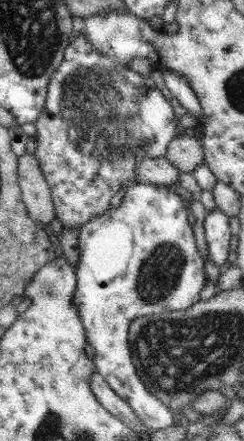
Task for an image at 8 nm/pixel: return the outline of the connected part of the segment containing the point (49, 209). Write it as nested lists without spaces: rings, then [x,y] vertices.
[[[25,153],[17,162],[18,184],[21,188],[21,201],[26,205],[28,217],[48,226],[55,217],[51,190],[40,170],[36,157]]]

